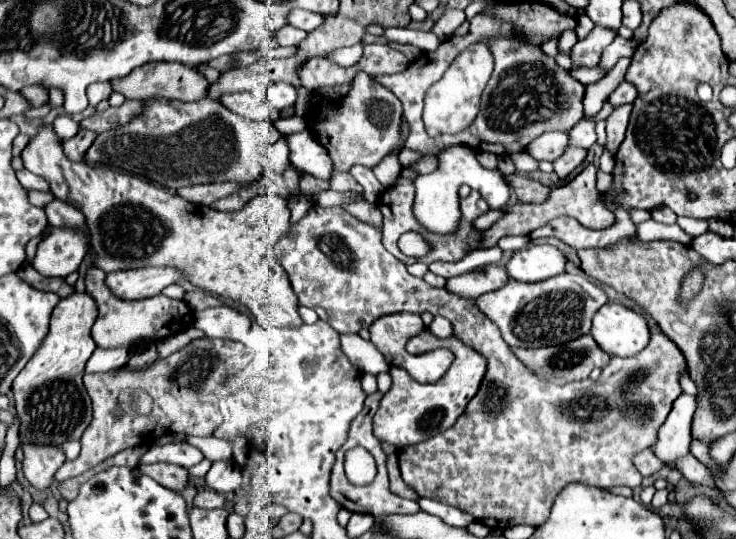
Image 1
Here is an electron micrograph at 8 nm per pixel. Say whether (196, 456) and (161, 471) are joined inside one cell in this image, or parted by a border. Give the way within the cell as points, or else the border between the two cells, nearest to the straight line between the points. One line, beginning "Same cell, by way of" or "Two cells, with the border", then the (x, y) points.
Two cells, with the border (140, 463), (154, 464), (155, 462), (168, 462), (171, 464), (178, 464), (179, 466), (182, 466), (183, 468), (187, 469)

